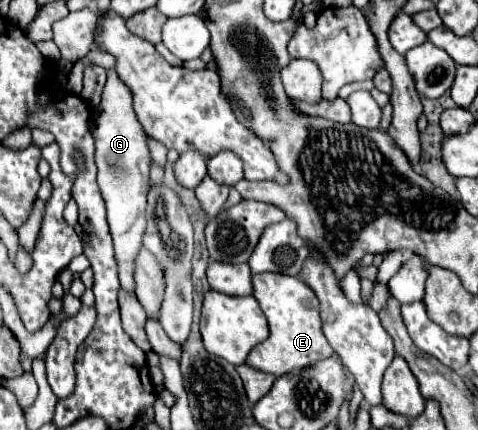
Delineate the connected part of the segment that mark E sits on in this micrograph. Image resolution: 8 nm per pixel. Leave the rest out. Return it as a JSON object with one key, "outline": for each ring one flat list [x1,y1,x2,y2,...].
{"outline":[[261,273,253,275,253,297,259,301,271,333,265,341,261,341,249,351,245,361,249,367,279,377,283,373,289,373,293,369,303,369,311,363,317,363,333,355,331,345,327,343,321,331,319,301,315,299,311,287,301,283,297,277]]}

